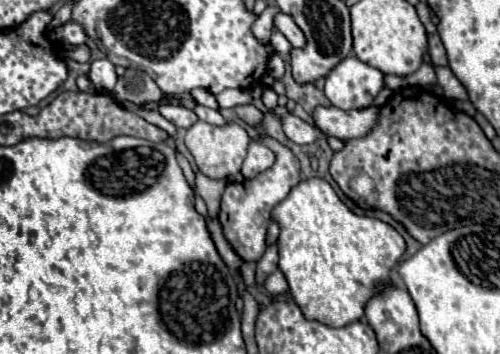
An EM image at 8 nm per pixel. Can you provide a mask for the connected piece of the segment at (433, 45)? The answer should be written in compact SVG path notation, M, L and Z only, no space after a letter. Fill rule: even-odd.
M428 33L428 55L430 55L432 65L448 65L446 49L436 33Z

